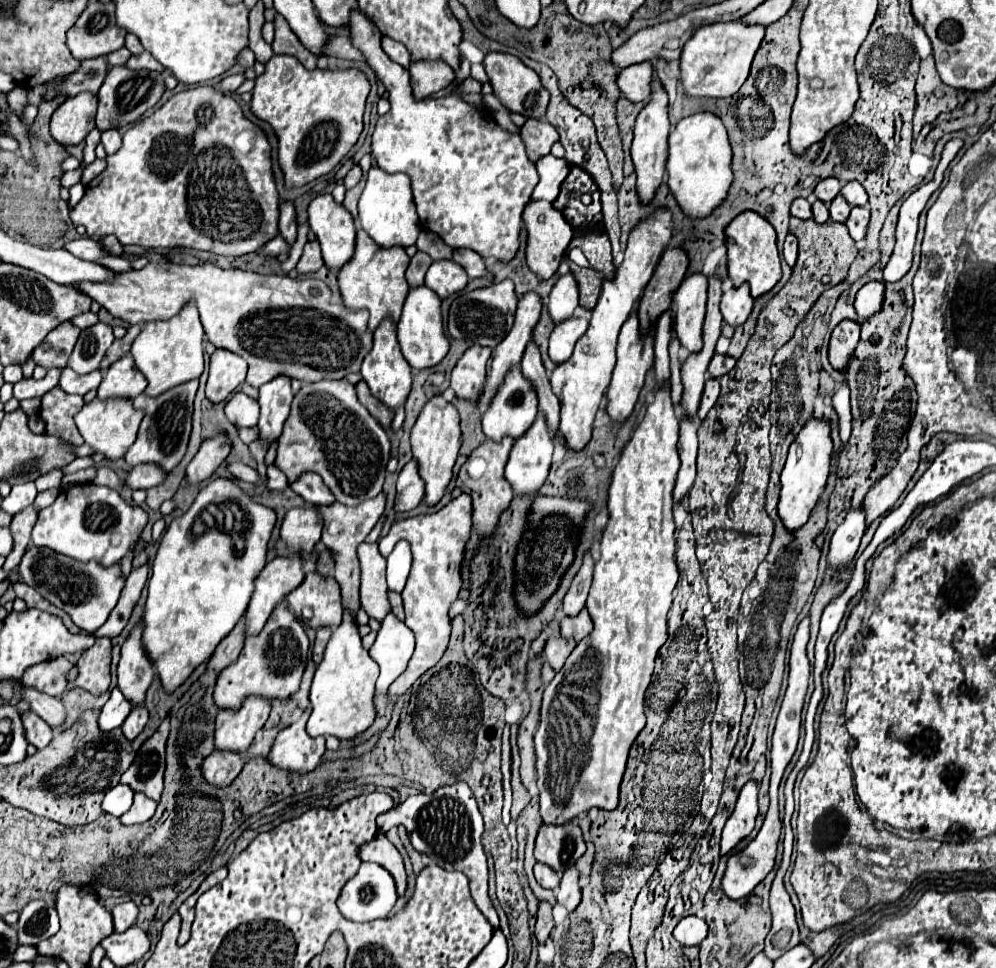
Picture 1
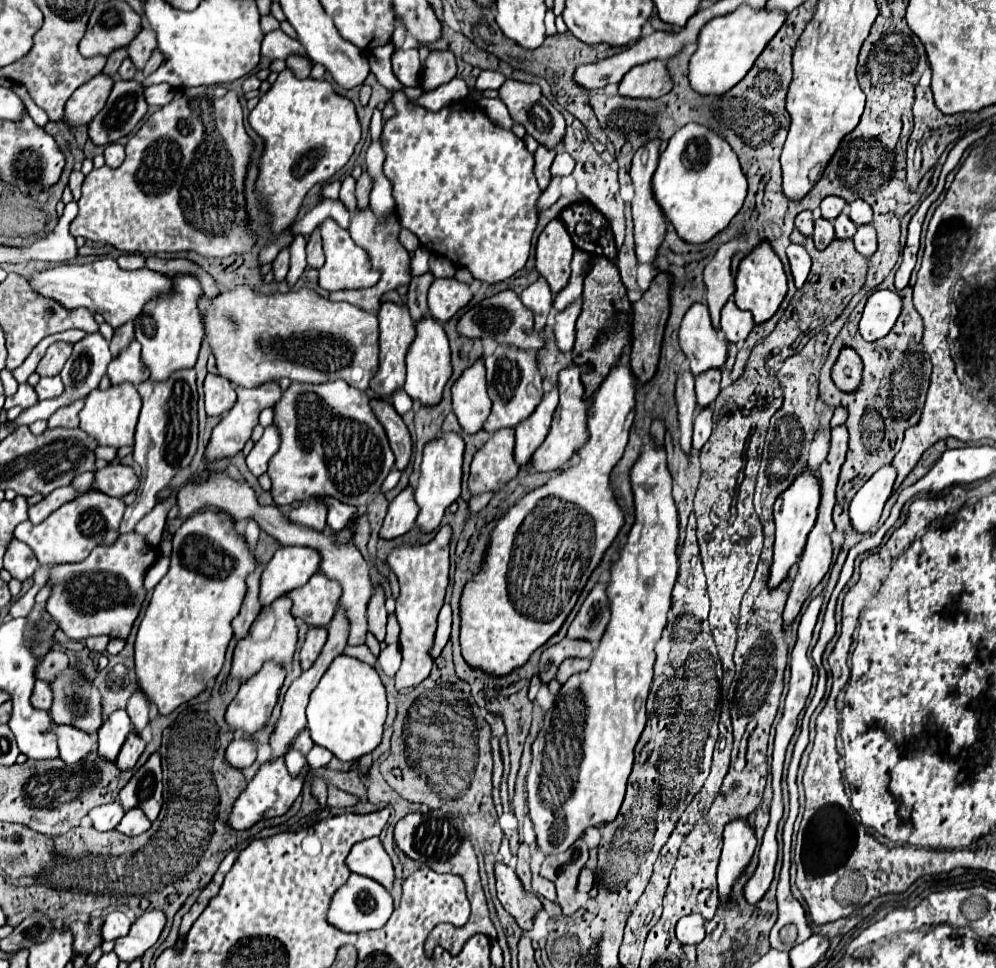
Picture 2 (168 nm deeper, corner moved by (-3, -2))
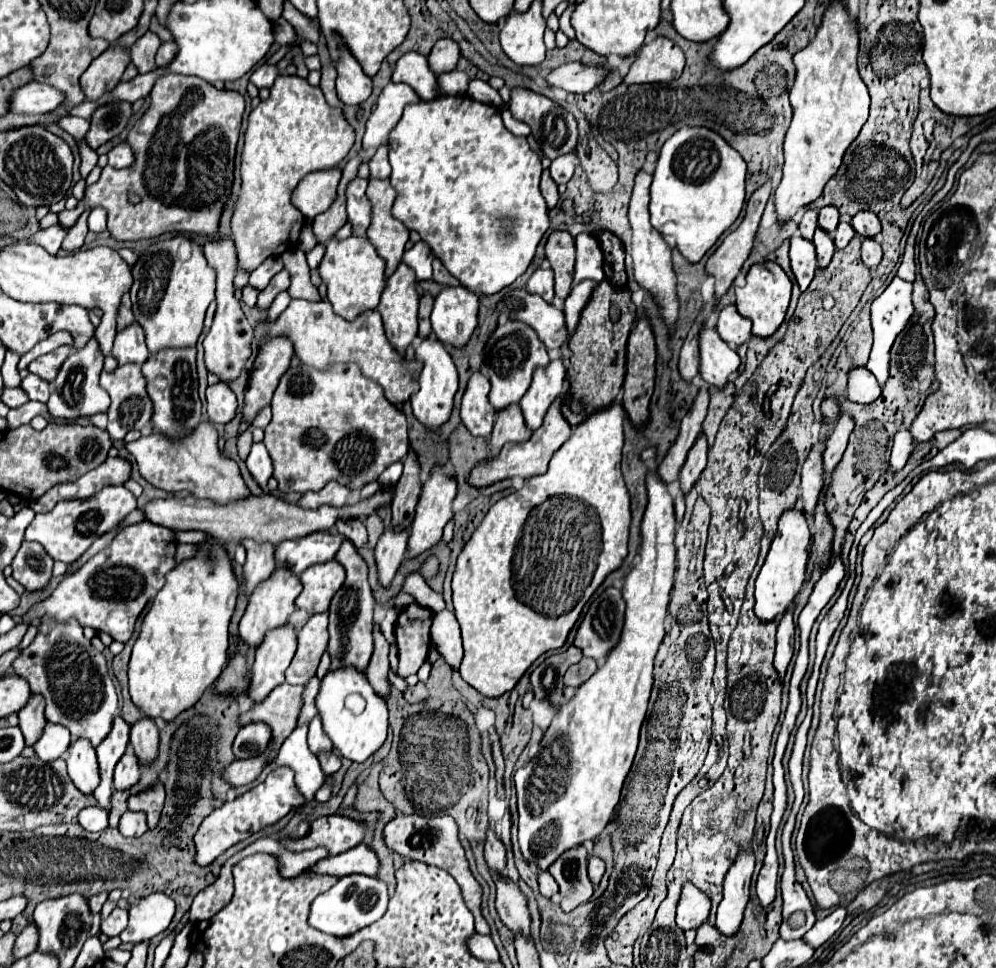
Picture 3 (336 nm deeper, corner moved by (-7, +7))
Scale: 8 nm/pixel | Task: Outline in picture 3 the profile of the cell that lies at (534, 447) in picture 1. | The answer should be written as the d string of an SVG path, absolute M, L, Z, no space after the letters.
M561 358L551 360L547 366L541 366L533 372L533 382L521 398L521 410L525 416L525 422L531 430L537 430L543 424L543 416L553 404L557 396L563 392L563 380L565 380L565 366Z

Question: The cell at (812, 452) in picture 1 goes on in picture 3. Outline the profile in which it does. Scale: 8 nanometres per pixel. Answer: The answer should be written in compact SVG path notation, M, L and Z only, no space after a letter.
M787 510L781 520L779 520L779 530L777 536L769 548L769 554L765 558L765 564L755 580L755 616L759 618L759 622L773 622L779 620L781 614L785 614L789 610L789 606L793 604L793 600L797 598L797 594L803 588L803 582L807 578L807 546L809 546L811 534L809 534L809 526L807 526L807 518L803 516L801 510Z

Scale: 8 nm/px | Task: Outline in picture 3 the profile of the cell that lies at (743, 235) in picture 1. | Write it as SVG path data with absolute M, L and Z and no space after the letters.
M765 262L751 266L747 274L747 284L743 288L735 288L735 306L745 318L753 322L753 330L751 330L753 336L769 338L785 320L789 296L791 296L791 280L787 278L787 274L777 264Z

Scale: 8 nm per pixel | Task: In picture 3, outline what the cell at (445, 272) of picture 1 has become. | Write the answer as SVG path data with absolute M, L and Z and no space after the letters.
M463 286L443 288L443 292L435 298L431 312L435 338L451 348L463 348L477 328L477 312L477 294L465 290Z

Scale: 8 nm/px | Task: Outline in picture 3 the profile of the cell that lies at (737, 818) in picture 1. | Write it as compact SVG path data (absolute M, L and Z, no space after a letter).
M741 852L733 866L729 868L723 884L723 900L717 908L717 922L715 928L725 934L737 934L745 904L749 902L749 882L755 866L755 856L751 852Z

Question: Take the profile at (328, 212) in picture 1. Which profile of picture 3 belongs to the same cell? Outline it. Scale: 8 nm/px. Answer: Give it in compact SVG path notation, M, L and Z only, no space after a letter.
M347 238L347 240L329 240L325 258L319 266L319 274L327 284L327 300L331 302L335 314L345 320L355 320L367 310L375 310L385 288L385 262L377 256L373 244L367 238Z

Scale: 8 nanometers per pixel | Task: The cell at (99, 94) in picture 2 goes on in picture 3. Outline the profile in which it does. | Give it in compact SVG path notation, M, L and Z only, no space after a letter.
M119 44L109 46L109 50L95 58L95 62L81 76L81 90L85 96L89 96L89 100L97 100L113 88L113 82L117 86L129 62L131 58L127 48Z

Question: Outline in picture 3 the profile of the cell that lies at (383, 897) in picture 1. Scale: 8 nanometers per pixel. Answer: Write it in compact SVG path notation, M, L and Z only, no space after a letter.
M351 874L341 878L335 886L331 886L327 892L319 894L309 908L309 926L325 932L325 934L333 934L333 936L351 936L357 930L377 922L385 910L387 910L387 886L379 880L379 878L371 878L371 876L361 876L361 874Z

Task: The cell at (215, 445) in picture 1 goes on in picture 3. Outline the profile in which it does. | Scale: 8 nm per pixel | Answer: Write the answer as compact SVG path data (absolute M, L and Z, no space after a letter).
M285 336L271 338L269 344L263 346L253 364L249 386L245 390L243 420L251 422L253 416L271 402L271 394L277 388L279 378L289 368L291 356L293 356L293 344Z

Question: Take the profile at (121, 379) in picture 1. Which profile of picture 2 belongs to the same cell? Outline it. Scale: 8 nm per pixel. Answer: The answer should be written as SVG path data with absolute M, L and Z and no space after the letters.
M133 341L127 349L121 351L119 357L115 357L109 363L107 375L111 379L111 385L121 385L121 383L139 385L141 381L149 379L149 371L139 361L139 355L141 355L141 345L137 341Z

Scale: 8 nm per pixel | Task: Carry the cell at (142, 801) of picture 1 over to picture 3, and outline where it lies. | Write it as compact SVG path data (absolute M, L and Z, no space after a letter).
M125 812L121 816L121 822L119 822L119 832L123 836L141 836L147 832L147 822L145 822L145 814L139 814L139 812Z

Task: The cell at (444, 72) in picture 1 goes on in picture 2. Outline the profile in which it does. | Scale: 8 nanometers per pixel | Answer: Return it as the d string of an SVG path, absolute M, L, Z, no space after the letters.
M431 51L423 61L421 87L423 91L433 91L435 87L449 83L457 73L455 55L451 51Z

